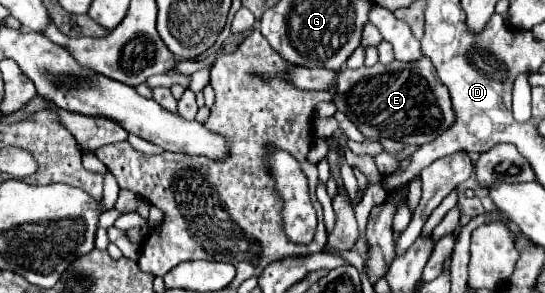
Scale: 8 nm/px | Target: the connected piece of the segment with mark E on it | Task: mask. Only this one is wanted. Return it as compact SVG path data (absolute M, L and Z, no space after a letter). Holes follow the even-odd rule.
M427 57L413 63L393 61L389 65L377 63L375 67L343 69L337 79L333 101L337 109L341 109L353 125L359 127L365 139L393 139L413 147L431 143L453 123L455 117L447 87L435 77L435 67ZM415 77L421 79L419 85L411 81Z

